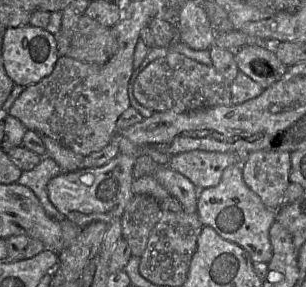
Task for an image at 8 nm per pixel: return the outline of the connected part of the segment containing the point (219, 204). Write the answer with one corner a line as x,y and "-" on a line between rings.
243,161
223,171
220,183
202,189
197,199
197,214
204,226
209,226
225,240
233,242
248,252
254,263
268,263
273,256
269,230
276,222
275,209
266,207
260,197
243,180

